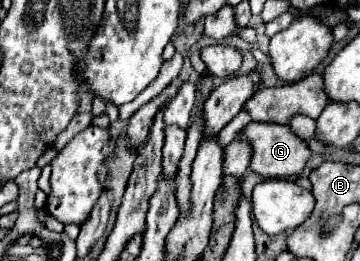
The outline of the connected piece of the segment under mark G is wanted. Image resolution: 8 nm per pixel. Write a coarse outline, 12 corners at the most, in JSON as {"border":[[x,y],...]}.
{"border":[[251,121],[251,171],[301,175],[311,149],[289,125]]}

